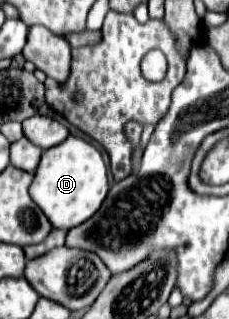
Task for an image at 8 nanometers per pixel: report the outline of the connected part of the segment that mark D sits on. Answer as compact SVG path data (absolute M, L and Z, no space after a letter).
M73 135L43 153L43 159L35 171L35 179L29 187L31 199L41 207L51 225L61 229L71 229L87 221L101 207L107 191L109 179L103 155L95 145Z

